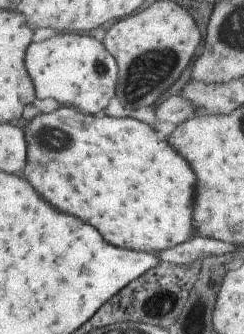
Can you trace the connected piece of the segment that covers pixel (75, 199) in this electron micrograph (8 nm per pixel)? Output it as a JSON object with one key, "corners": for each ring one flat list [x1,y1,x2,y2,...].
{"corners":[[58,105,52,112,29,119,21,130,26,152,22,177,50,207,90,223,106,243,156,253,195,235,195,227,190,223,194,175,166,140,156,137,144,117,130,114,122,118,100,117]]}

